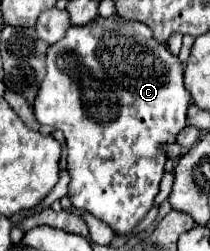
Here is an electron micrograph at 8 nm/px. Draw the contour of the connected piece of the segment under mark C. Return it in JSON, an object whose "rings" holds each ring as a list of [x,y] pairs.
{"rings":[[[95,17],[87,25],[69,27],[63,39],[49,45],[47,55],[45,55],[45,65],[47,65],[47,73],[45,73],[45,79],[41,81],[41,87],[33,101],[33,113],[41,125],[51,125],[51,127],[63,131],[63,135],[67,139],[67,173],[71,177],[67,195],[71,199],[71,205],[77,207],[79,211],[89,211],[97,219],[105,221],[117,235],[127,235],[153,207],[153,199],[159,191],[159,181],[163,177],[163,165],[167,161],[163,145],[175,143],[177,133],[187,125],[187,109],[191,105],[191,95],[187,93],[187,89],[183,85],[183,65],[179,63],[179,59],[175,55],[169,53],[167,45],[161,45],[153,39],[153,33],[149,31],[149,27],[145,27],[143,23],[137,23],[137,21],[123,21],[117,17],[115,19],[113,17],[109,17],[109,19]]]}

